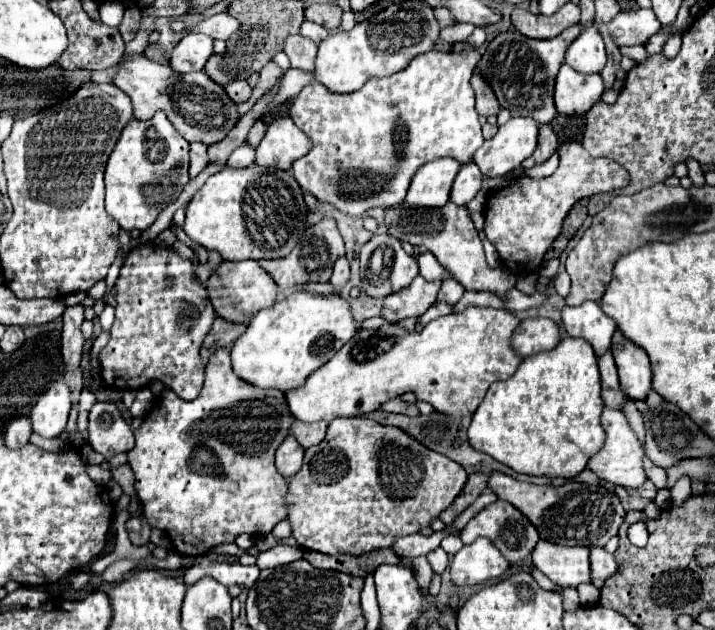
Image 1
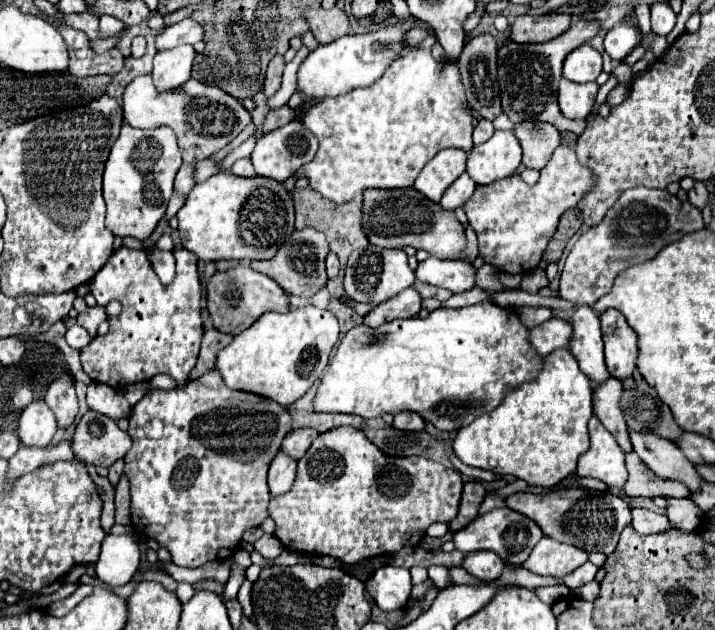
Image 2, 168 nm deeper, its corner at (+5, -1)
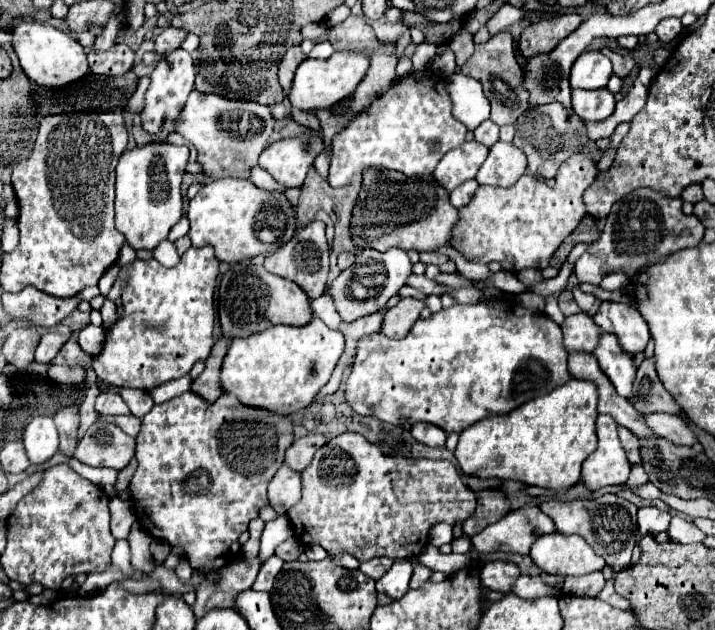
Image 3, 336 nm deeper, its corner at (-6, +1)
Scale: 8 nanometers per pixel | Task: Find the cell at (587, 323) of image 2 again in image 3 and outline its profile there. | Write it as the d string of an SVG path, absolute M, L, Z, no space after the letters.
M602 333L594 355L600 363L600 369L606 373L606 377L616 387L618 395L630 399L632 397L632 383L634 383L634 377L638 371L634 357L628 355L620 347L616 337L612 337L610 333Z

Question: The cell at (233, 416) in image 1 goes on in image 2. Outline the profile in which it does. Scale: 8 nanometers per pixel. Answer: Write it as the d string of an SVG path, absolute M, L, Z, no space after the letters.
M213 367L211 371L207 371L203 377L189 381L185 387L181 387L181 391L177 389L169 389L169 391L151 391L147 393L131 411L129 415L129 435L133 439L133 447L129 449L129 453L123 457L125 459L125 475L129 477L131 483L131 525L137 533L155 539L159 545L167 547L171 553L171 559L175 565L179 567L201 567L207 561L213 559L227 559L237 551L237 545L241 541L241 535L247 529L259 527L267 517L267 505L271 499L269 487L267 487L267 469L269 463L273 461L273 457L277 455L283 437L291 431L291 415L285 407L281 407L277 401L255 395L255 393L247 393L247 391L233 391L229 387L225 387L221 373L217 371L217 367Z

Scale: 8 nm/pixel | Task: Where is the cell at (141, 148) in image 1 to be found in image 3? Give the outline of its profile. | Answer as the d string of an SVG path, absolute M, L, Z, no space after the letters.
M142 145L122 153L116 167L116 229L132 249L154 251L182 217L180 183L188 163L188 147Z

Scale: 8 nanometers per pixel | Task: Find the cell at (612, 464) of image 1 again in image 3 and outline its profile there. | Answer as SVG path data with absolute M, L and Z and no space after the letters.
M598 415L596 433L598 447L582 463L582 485L596 491L606 485L622 485L628 481L630 463L618 439L618 423L612 415Z

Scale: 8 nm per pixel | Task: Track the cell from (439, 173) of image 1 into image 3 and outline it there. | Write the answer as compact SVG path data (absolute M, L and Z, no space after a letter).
M476 141L464 143L460 147L448 151L442 157L438 167L434 169L434 177L440 181L440 185L444 185L446 191L452 191L454 187L462 185L464 181L474 179L476 171L480 169L480 165L488 157L488 153L490 153L490 149Z

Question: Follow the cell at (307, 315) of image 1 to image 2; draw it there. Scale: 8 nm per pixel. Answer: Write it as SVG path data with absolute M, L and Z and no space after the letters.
M313 305L291 307L287 313L263 313L249 329L235 335L233 343L217 355L215 365L229 389L253 391L289 407L323 375L337 341L339 323L331 311Z

